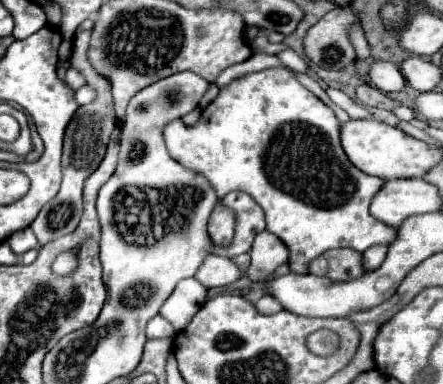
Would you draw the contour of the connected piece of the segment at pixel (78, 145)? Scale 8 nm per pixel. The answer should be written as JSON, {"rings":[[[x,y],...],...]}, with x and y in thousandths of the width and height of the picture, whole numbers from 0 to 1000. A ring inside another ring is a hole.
{"rings":[[[194,52],[172,73],[167,104],[163,104],[163,141],[153,151],[153,167],[163,177],[172,177],[190,203],[194,219],[208,224],[217,234],[217,260],[181,276],[163,307],[163,318],[149,328],[144,344],[144,396],[140,396],[140,484],[131,510],[122,510],[122,521],[113,521],[90,557],[81,563],[81,573],[68,583],[68,594],[77,599],[90,641],[163,604],[172,594],[172,583],[181,578],[185,563],[185,484],[190,469],[221,438],[226,411],[235,411],[239,396],[239,375],[244,375],[244,354],[253,344],[253,333],[262,328],[262,302],[257,302],[257,281],[253,281],[253,250],[248,250],[248,214],[230,198],[221,198],[212,188],[212,177],[199,167],[194,156],[194,130],[199,130],[199,109],[203,109],[203,83],[208,83],[212,57]],[[248,281],[248,292],[244,292]]]}

